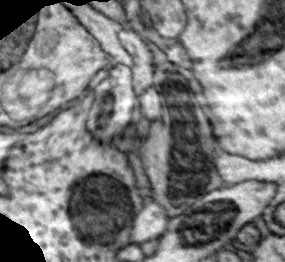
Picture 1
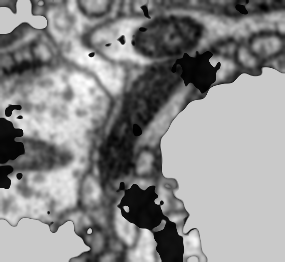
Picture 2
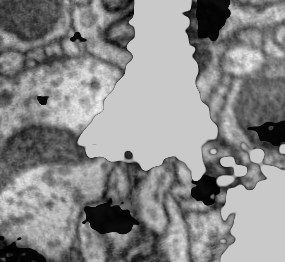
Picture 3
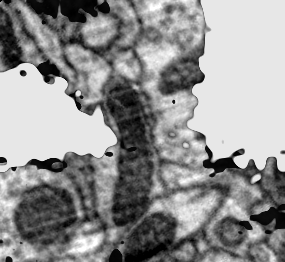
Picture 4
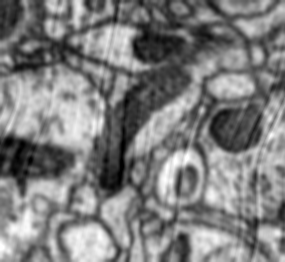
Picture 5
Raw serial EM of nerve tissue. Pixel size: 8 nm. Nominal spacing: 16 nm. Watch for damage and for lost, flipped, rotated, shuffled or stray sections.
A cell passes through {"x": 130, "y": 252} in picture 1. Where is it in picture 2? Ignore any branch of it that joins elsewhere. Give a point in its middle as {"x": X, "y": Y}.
{"x": 245, "y": 57}

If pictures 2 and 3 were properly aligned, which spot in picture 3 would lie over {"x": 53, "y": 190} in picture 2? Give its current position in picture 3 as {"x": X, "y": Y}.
{"x": 80, "y": 182}

